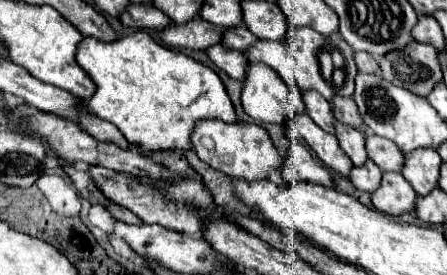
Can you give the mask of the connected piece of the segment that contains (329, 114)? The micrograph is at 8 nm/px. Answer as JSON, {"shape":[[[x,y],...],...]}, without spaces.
{"shape":[[[303,91],[301,93],[301,99],[305,101],[305,111],[307,115],[327,133],[335,133],[335,127],[333,127],[333,111],[331,111],[331,103],[325,101],[319,93],[313,93],[311,91]]]}

